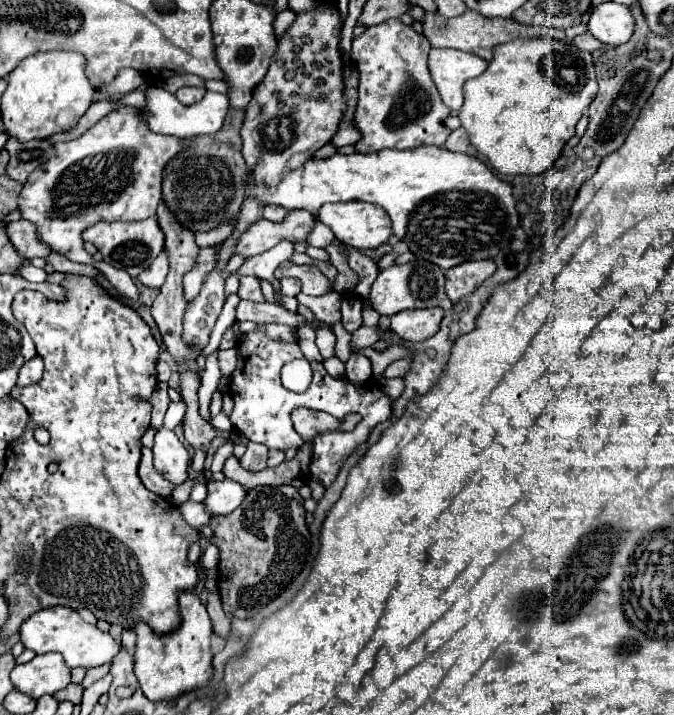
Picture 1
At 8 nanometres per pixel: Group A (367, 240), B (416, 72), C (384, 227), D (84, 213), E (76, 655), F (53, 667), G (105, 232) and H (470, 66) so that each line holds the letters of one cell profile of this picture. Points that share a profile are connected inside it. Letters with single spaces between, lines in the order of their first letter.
A C
B
D
E
F
G
H

